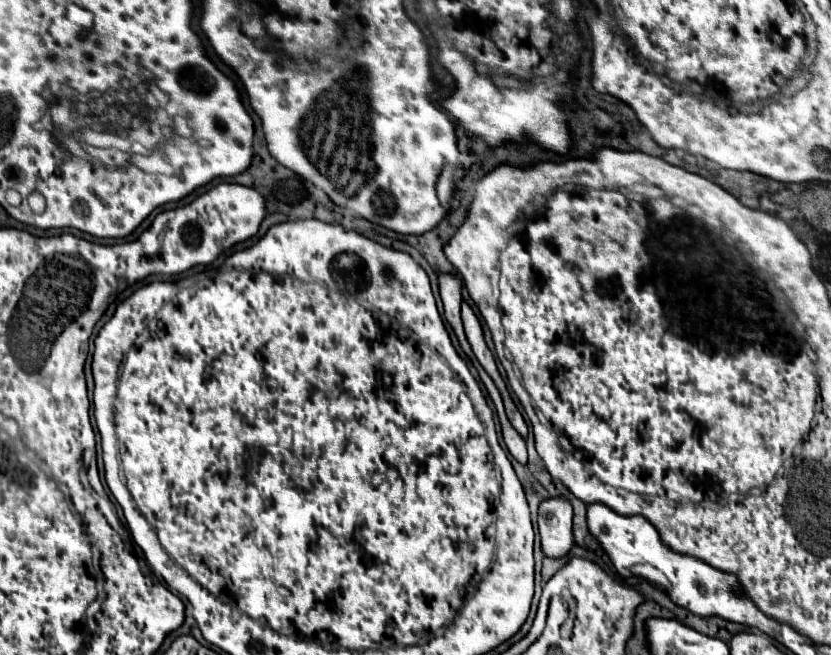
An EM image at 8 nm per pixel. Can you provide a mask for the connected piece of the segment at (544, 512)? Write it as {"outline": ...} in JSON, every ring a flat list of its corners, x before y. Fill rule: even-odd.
{"outline":[[552,497,540,503,538,529,542,537,542,553,550,559,562,559,574,545,572,507,566,499]]}

